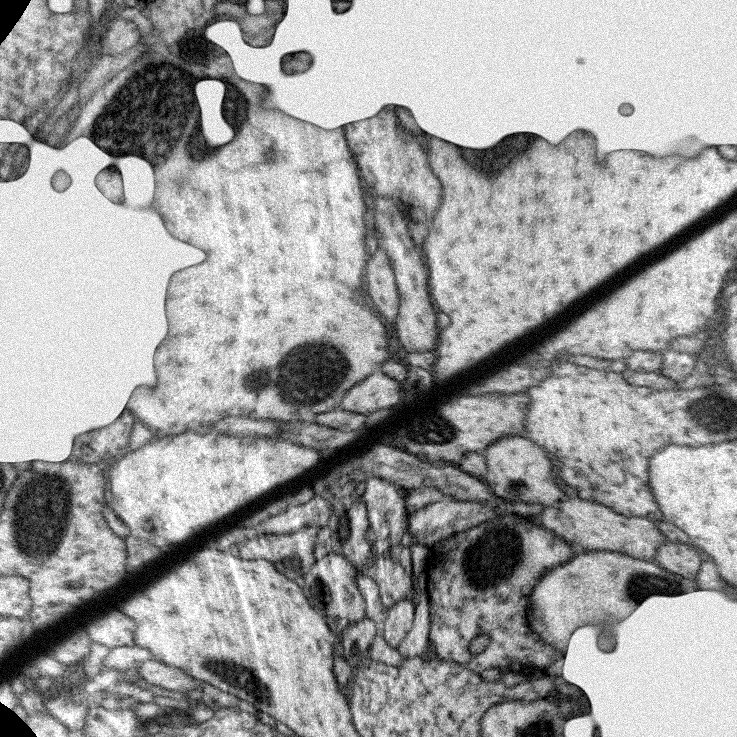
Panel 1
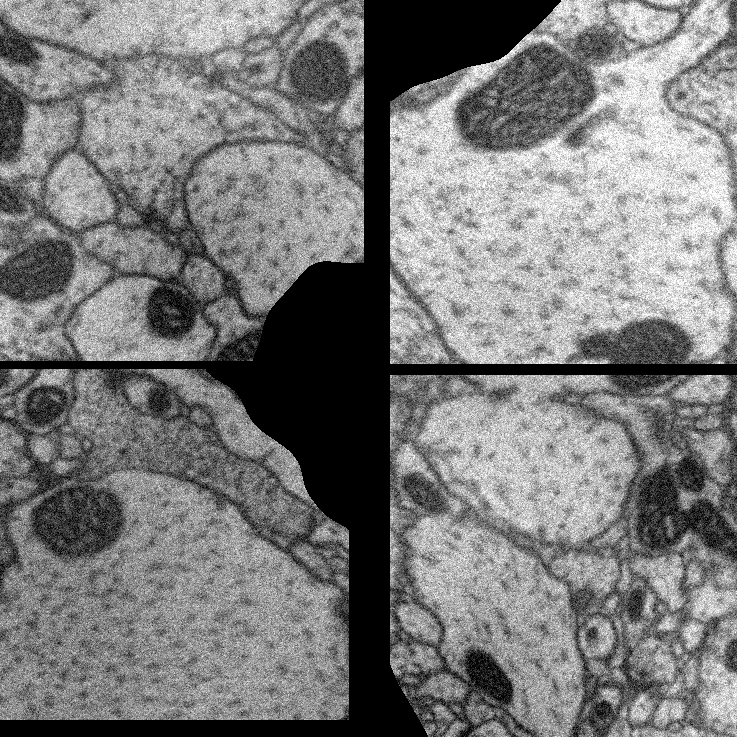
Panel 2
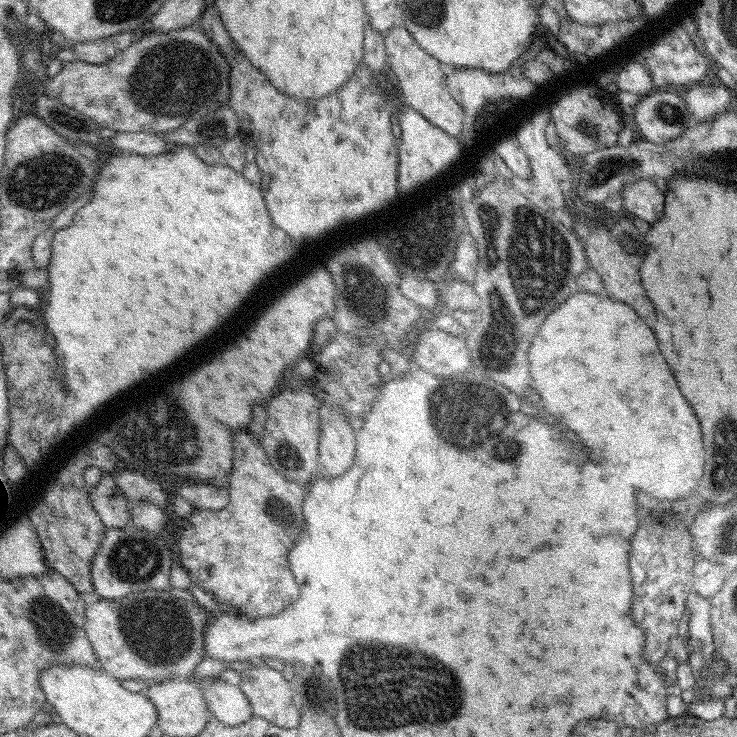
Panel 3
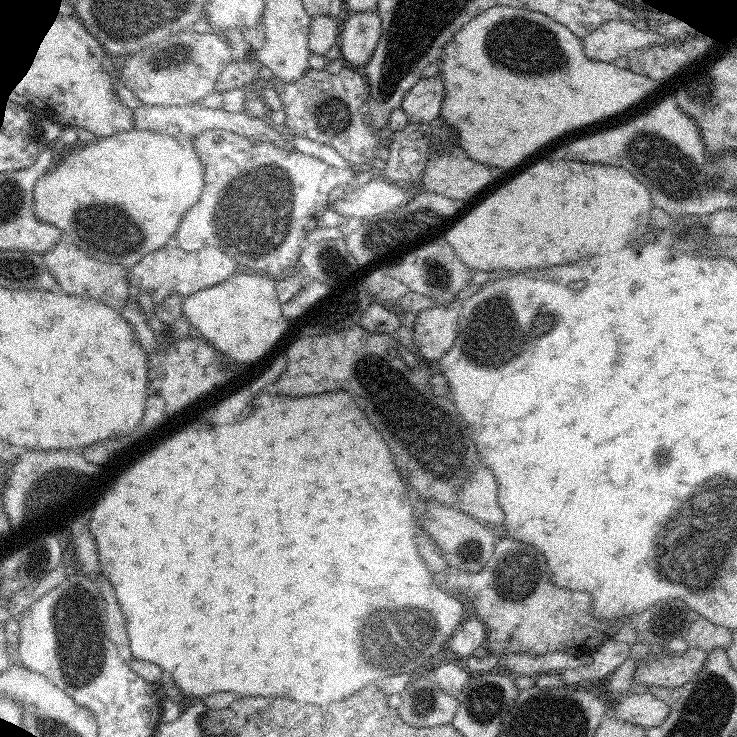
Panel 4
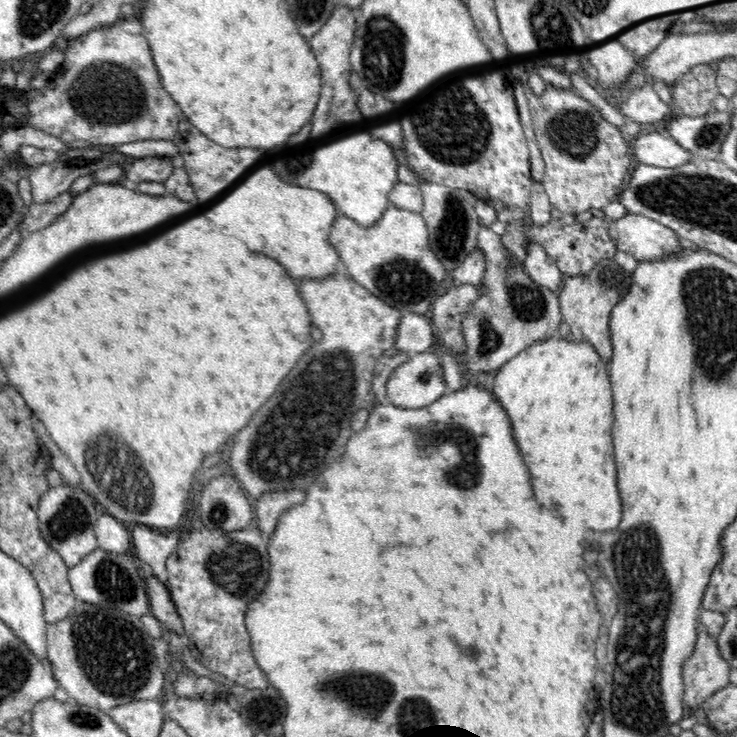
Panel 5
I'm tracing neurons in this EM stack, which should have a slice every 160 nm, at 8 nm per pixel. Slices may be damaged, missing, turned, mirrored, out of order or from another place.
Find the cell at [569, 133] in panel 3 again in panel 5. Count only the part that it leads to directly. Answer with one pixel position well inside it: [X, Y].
[584, 155]

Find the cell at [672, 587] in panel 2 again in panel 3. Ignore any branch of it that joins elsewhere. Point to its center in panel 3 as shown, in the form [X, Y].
[549, 166]

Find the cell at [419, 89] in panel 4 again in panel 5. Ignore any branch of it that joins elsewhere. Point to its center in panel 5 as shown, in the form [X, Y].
[646, 239]

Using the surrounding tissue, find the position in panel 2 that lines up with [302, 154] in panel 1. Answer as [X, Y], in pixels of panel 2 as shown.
[699, 163]

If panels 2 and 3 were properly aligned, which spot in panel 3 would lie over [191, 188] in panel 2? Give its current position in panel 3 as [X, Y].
[330, 59]

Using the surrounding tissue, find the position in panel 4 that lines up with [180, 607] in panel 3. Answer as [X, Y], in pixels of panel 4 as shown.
[523, 708]

